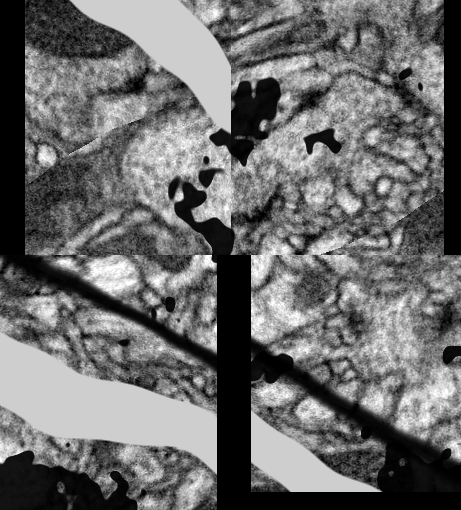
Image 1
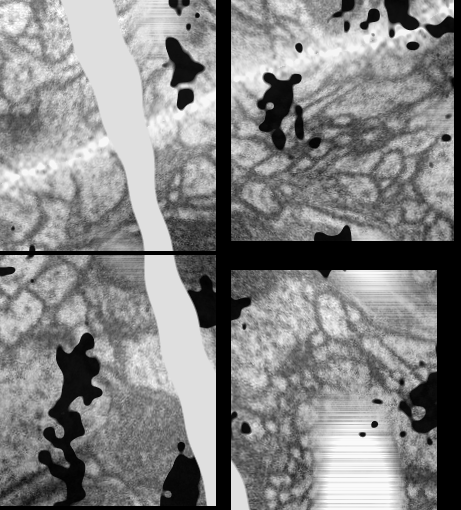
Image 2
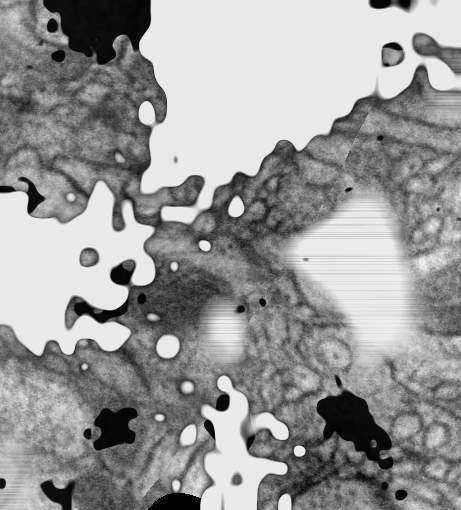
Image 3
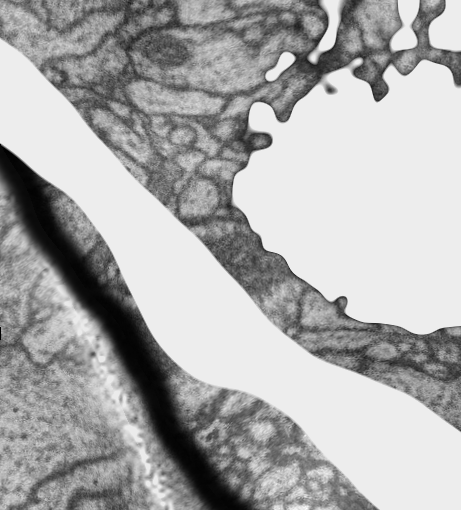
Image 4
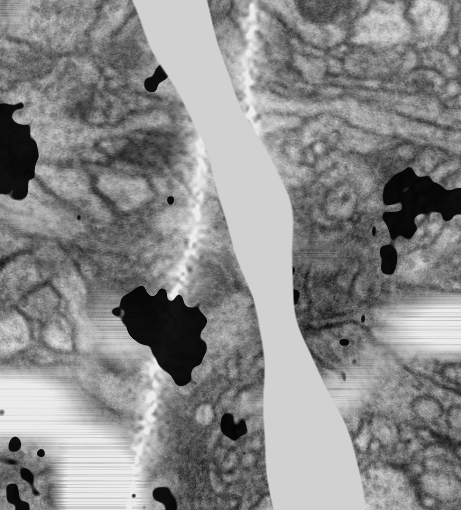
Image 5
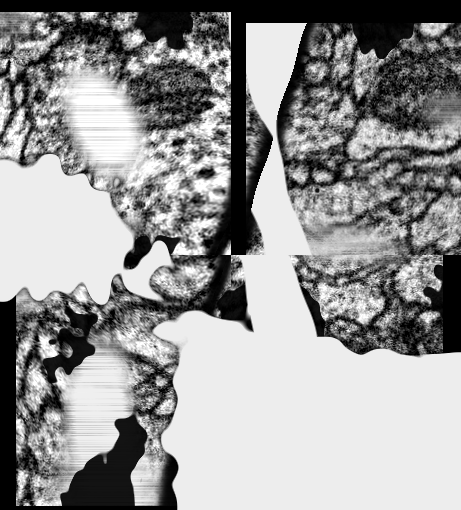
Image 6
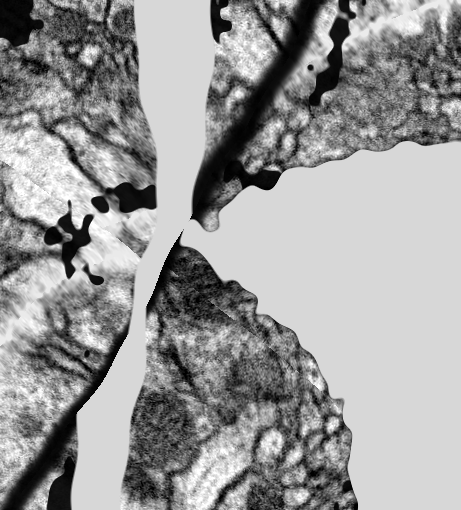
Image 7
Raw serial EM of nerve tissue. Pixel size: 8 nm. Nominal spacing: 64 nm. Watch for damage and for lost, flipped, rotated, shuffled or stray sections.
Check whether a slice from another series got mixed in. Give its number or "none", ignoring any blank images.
6

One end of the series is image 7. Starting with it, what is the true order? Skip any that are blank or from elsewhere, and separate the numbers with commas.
7, 3, 5, 1, 2, 4

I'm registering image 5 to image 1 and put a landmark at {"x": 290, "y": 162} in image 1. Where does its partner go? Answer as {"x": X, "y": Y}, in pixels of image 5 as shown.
{"x": 405, "y": 399}

